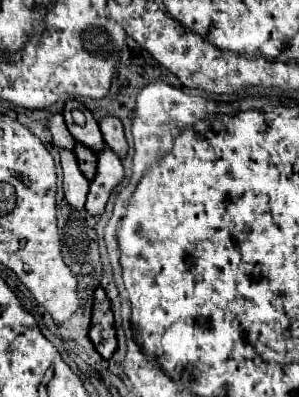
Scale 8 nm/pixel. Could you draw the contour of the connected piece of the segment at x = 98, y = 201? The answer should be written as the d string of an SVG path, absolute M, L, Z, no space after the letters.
M104 147L98 153L96 177L90 181L90 191L88 191L88 199L86 199L88 213L100 215L104 211L112 189L122 181L122 177L124 177L124 169L122 169L120 157L112 149Z

